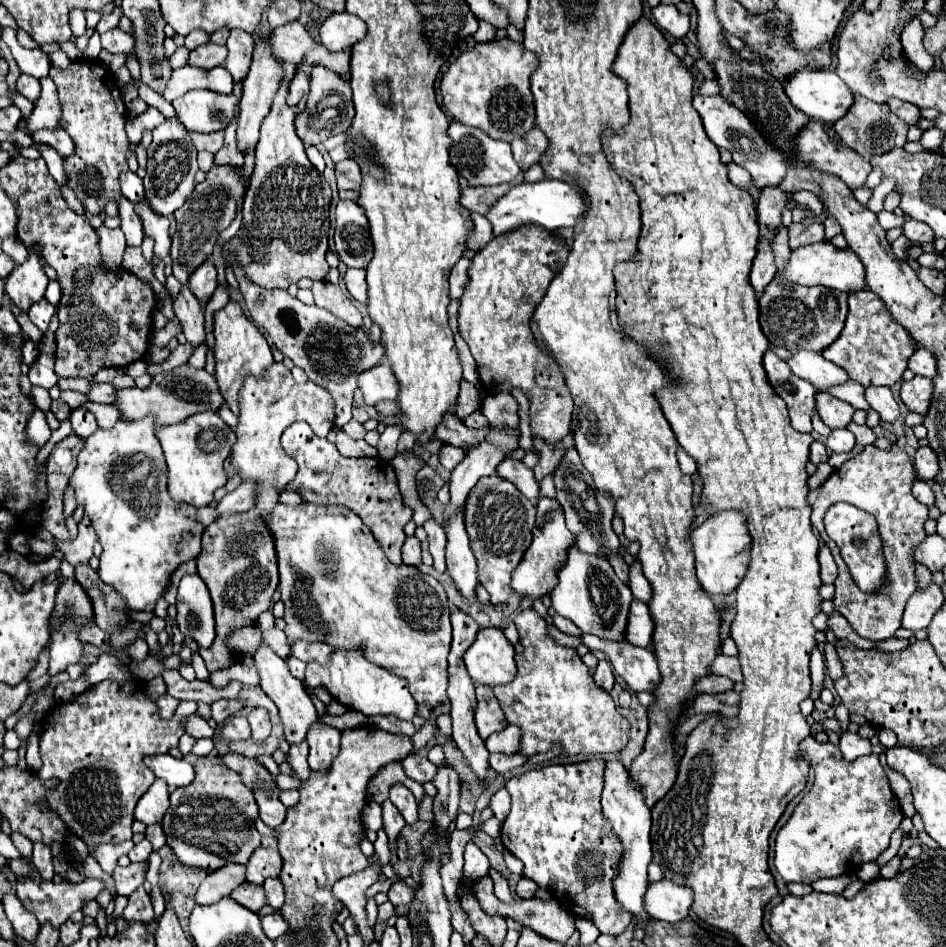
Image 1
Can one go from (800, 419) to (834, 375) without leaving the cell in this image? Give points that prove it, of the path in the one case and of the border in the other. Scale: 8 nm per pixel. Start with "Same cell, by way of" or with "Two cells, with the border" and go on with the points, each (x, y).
Two cells, with the border (786, 360), (789, 369), (797, 377), (811, 383), (816, 392)

